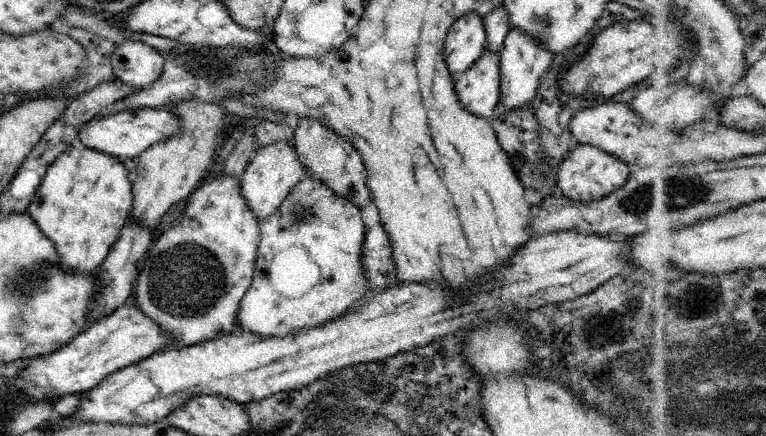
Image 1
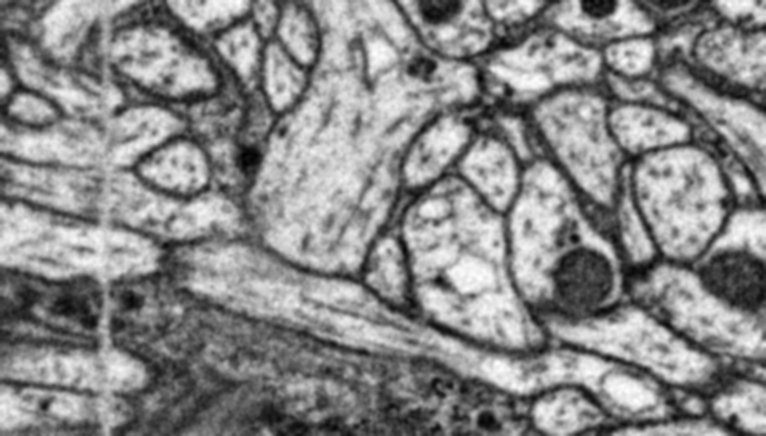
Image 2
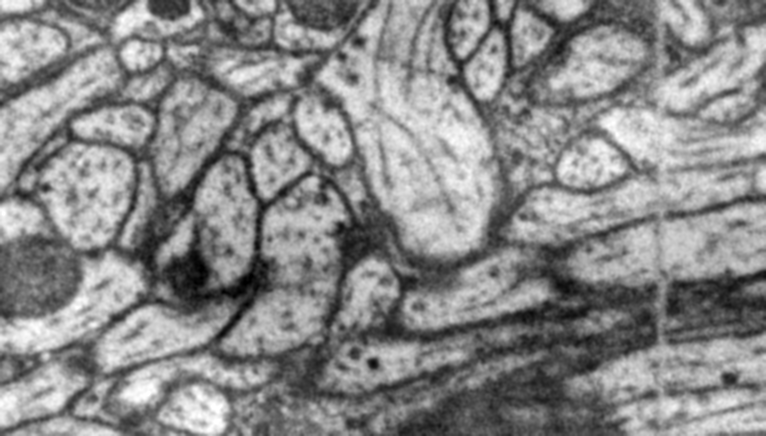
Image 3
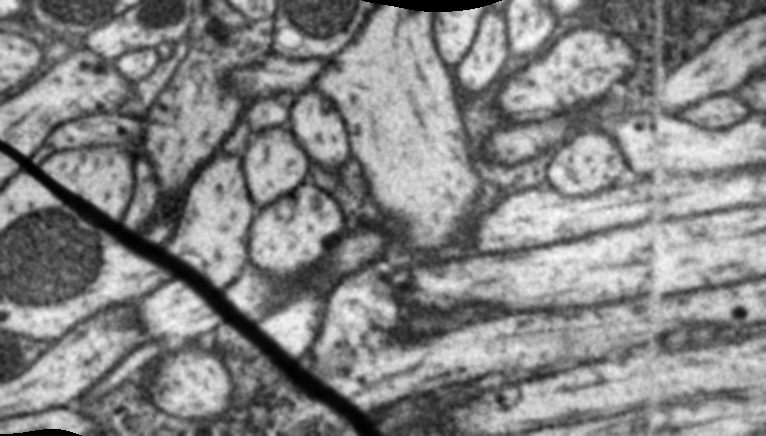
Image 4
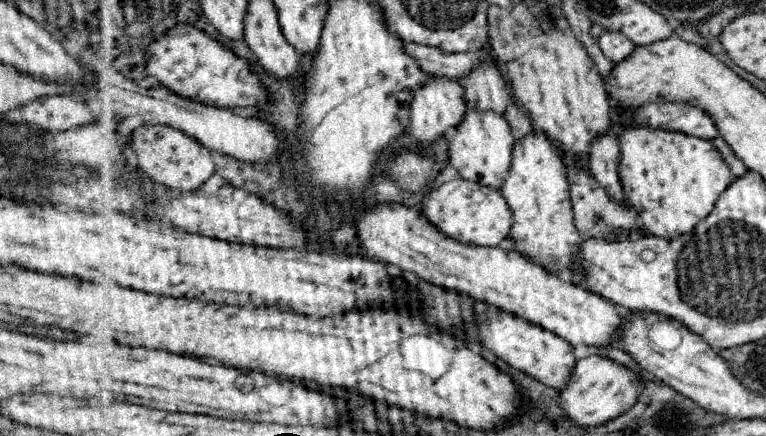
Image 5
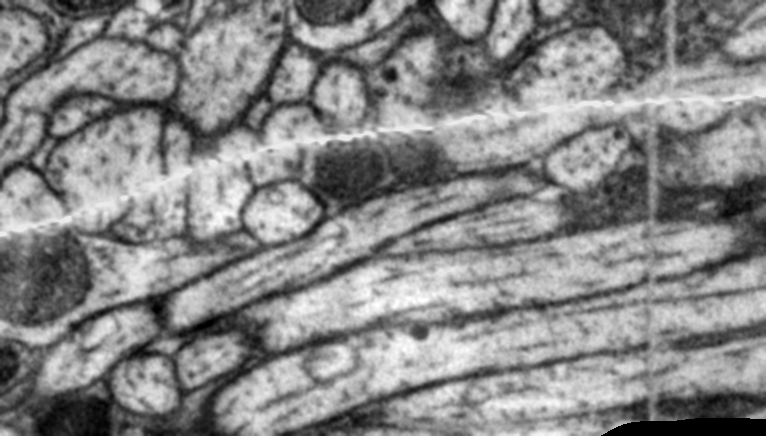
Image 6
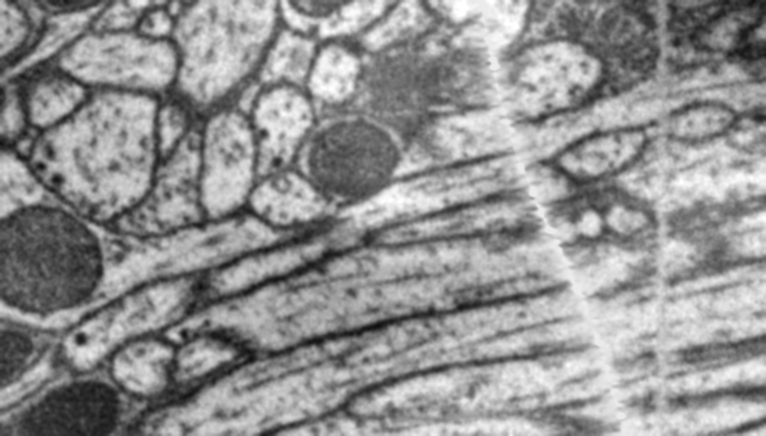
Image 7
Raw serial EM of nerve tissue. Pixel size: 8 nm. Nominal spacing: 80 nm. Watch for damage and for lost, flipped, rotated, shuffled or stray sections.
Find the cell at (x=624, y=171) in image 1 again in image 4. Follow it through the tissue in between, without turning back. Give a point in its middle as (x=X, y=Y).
(x=588, y=162)

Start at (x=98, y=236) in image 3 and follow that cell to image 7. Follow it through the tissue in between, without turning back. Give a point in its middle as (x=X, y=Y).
(x=101, y=160)

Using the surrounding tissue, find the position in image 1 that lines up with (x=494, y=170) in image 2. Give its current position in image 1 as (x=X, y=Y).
(x=271, y=170)

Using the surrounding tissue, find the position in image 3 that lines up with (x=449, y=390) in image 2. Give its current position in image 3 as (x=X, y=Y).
(x=316, y=390)

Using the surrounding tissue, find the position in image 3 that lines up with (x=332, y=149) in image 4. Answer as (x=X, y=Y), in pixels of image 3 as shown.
(x=338, y=141)

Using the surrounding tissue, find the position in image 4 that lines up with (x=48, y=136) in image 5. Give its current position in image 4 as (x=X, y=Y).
(x=714, y=139)

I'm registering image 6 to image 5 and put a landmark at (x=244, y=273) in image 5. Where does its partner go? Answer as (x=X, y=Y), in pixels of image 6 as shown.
(x=512, y=275)

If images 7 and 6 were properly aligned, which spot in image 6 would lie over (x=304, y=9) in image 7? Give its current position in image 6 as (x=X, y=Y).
(x=315, y=16)

